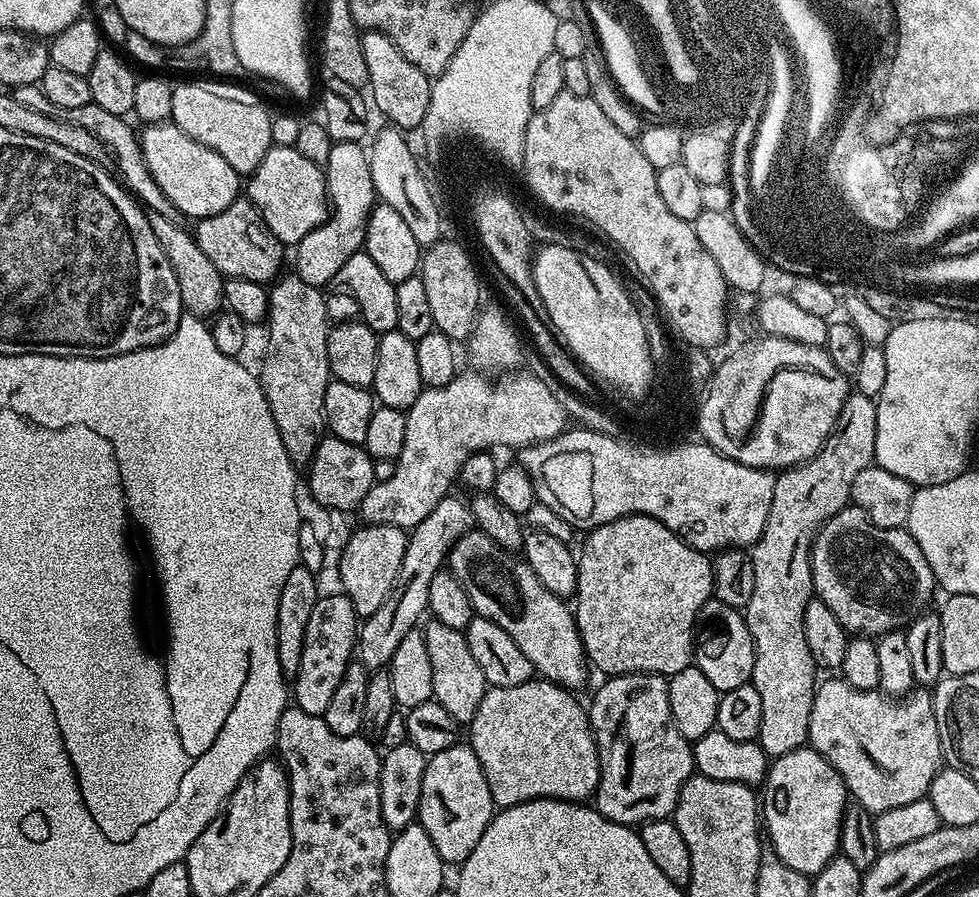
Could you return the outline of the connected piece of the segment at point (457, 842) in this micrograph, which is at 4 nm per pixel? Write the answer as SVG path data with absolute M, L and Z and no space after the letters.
M457 742L441 752L427 757L425 776L422 778L418 823L425 828L445 865L459 866L474 846L478 838L486 834L486 826L494 815L494 805L486 774L467 743Z

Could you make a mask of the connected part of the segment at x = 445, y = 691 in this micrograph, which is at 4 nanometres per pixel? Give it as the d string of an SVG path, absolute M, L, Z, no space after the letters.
M435 618L429 621L428 625L423 625L422 631L428 640L428 653L434 674L434 686L432 687L434 700L445 707L447 713L452 715L460 726L471 725L486 691L482 666L478 666L474 654L470 652L470 646L461 629L446 626Z

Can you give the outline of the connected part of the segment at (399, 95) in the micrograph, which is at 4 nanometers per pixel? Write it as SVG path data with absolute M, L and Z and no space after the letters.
M365 31L360 38L362 54L366 58L366 74L368 75L367 91L371 103L385 116L387 123L401 130L419 129L426 118L426 110L430 110L430 94L432 80L394 46L394 42L384 32Z

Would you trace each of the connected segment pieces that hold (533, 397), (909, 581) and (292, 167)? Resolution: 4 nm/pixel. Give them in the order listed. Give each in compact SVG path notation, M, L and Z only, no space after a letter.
M471 370L465 374L457 374L446 386L424 388L420 397L406 410L406 446L402 446L402 454L397 456L394 478L389 481L376 481L370 494L362 498L358 515L364 524L392 524L396 528L411 530L436 506L441 499L449 495L448 488L457 483L460 467L470 458L472 452L483 452L488 449L513 448L519 450L542 440L552 440L566 428L564 407L550 394L546 382L537 376L508 374L503 378L487 380L487 375Z
M849 506L826 521L812 543L812 587L849 633L879 638L911 624L931 605L928 603L932 600L932 591L937 591L938 585L926 562L926 554L909 532L903 527L878 528L869 523L862 509Z
M274 146L264 161L246 180L246 196L262 214L266 226L285 246L295 246L316 227L322 227L330 215L325 169L302 158L296 147Z

